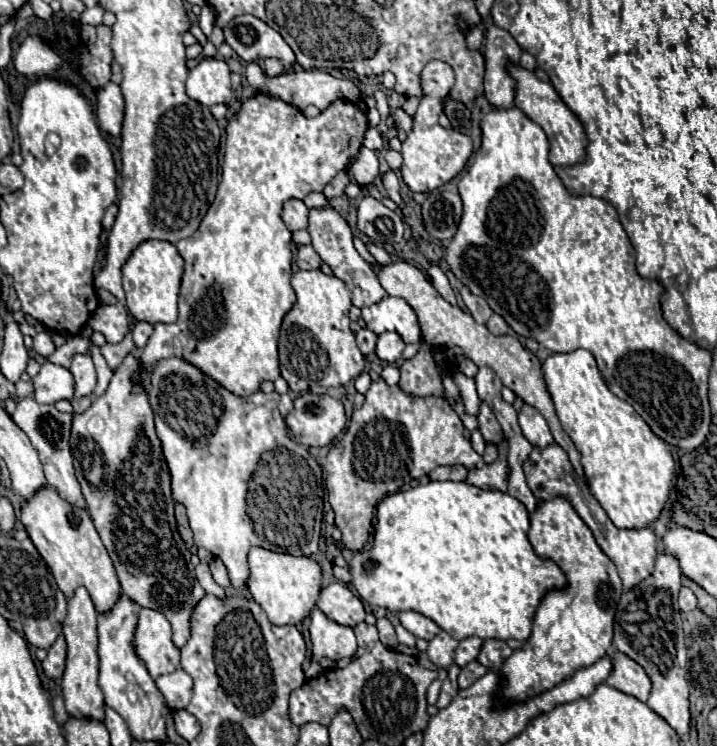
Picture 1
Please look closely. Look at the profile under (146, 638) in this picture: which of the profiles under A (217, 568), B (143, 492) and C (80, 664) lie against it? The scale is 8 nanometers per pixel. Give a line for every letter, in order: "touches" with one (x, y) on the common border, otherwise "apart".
A: apart
B: touches (166, 618)
C: apart

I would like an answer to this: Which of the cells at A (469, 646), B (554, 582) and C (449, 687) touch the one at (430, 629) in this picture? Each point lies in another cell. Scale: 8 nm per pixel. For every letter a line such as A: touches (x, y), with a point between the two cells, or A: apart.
A: apart
B: touches (421, 614)
C: apart

